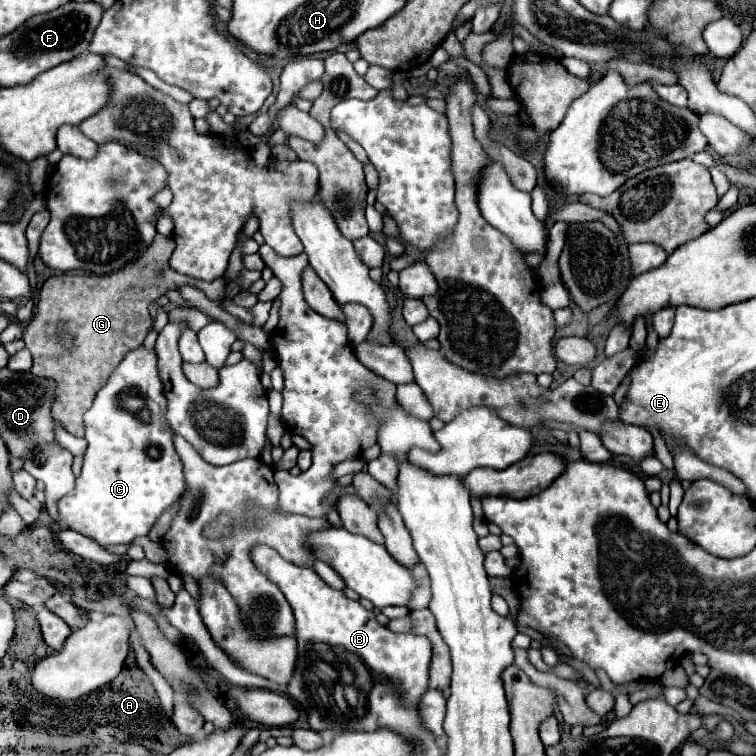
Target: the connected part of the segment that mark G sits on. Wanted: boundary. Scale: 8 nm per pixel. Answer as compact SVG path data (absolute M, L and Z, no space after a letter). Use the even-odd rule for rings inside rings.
M157 233L151 249L147 249L135 263L109 273L109 275L55 275L49 277L41 291L39 291L39 303L37 303L37 315L33 315L31 323L25 327L23 341L25 347L33 355L33 373L39 377L49 377L57 383L55 389L55 405L53 405L53 419L61 421L61 425L77 437L83 437L83 413L91 407L91 401L95 399L95 393L107 383L107 377L117 369L119 361L123 361L127 351L137 349L143 345L145 335L149 333L153 319L149 317L149 303L155 301L157 297L165 295L169 289L179 289L183 283L189 283L197 289L201 289L211 301L219 301L225 297L225 281L217 279L213 283L203 283L195 281L191 277L179 275L169 267L169 257L175 251L175 241L173 237ZM59 331L67 331L75 337L75 347L65 349L57 337Z

